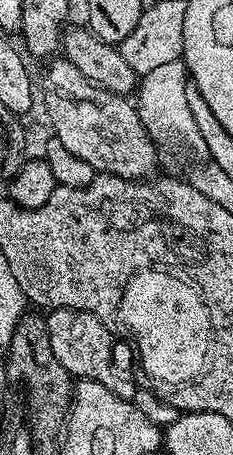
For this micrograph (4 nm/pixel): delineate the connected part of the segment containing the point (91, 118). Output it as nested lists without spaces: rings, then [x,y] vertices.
[[[64,56],[55,57],[50,64],[42,86],[40,82],[40,102],[46,105],[53,137],[58,138],[68,152],[92,164],[98,174],[149,179],[157,171],[154,169],[158,166],[160,150],[144,128],[137,105],[129,97],[113,94],[88,80],[88,76]]]

